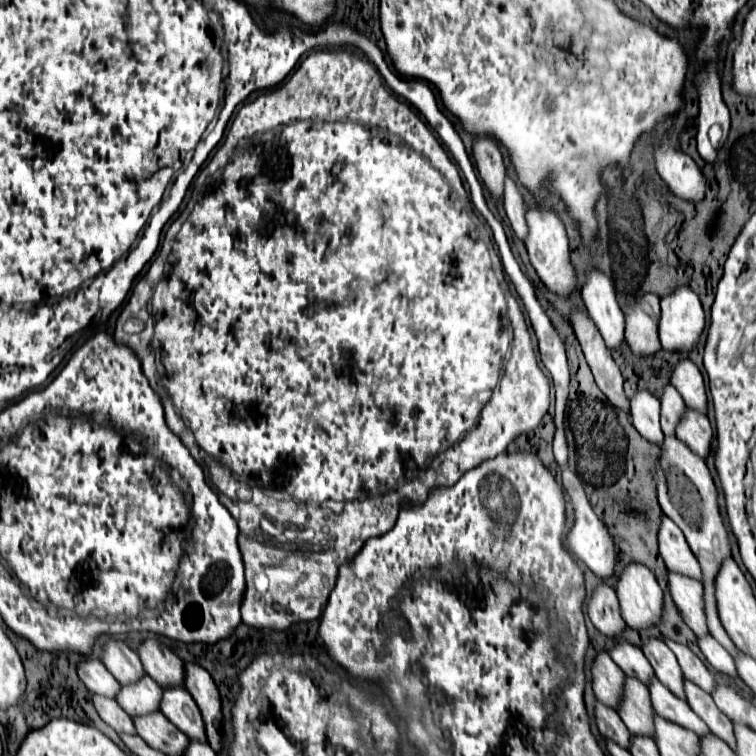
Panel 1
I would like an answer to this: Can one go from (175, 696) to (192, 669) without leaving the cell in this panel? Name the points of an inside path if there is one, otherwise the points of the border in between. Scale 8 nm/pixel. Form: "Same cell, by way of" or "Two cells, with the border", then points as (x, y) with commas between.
Two cells, with the border (184, 688), (192, 695), (200, 708), (208, 742)

